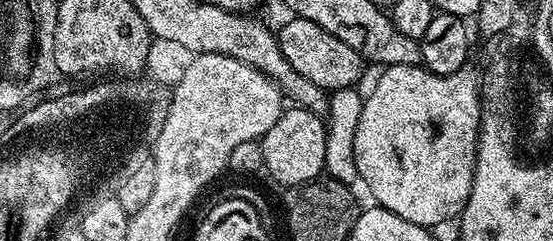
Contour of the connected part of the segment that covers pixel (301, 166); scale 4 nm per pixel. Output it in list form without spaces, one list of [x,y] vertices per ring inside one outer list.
[[[302,108],[284,109],[283,115],[261,139],[261,162],[267,165],[271,178],[283,188],[300,186],[324,173],[327,128],[318,114]]]

